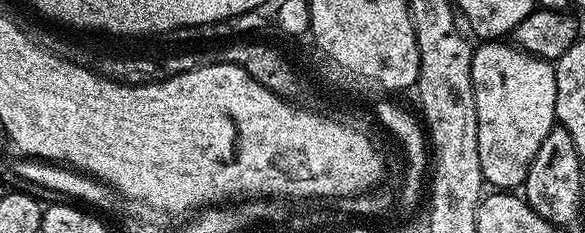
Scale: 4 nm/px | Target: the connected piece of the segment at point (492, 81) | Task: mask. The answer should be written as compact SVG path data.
M484 42L479 46L472 54L474 106L478 110L478 162L485 181L493 189L516 190L528 176L528 167L534 162L534 154L538 154L538 146L542 146L542 138L557 123L556 69L549 61L523 52L512 42Z

